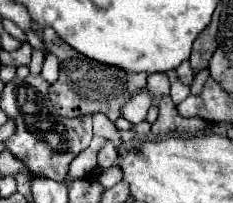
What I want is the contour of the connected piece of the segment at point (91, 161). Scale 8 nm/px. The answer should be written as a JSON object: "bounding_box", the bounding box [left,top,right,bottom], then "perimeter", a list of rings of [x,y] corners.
{"bounding_box":[69,137,105,179],"perimeter":[[[93,137],[91,147],[85,149],[81,155],[77,155],[77,159],[73,159],[71,169],[69,169],[69,179],[87,177],[97,167],[97,153],[101,151],[103,145],[105,145],[103,137]]]}

